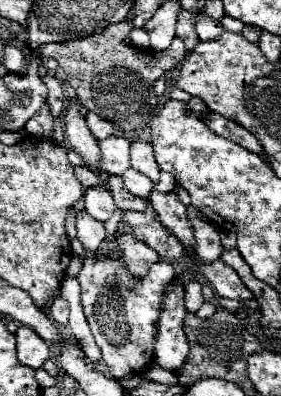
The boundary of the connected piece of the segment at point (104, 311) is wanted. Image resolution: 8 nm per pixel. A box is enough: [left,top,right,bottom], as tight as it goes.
[72,238,176,378]

